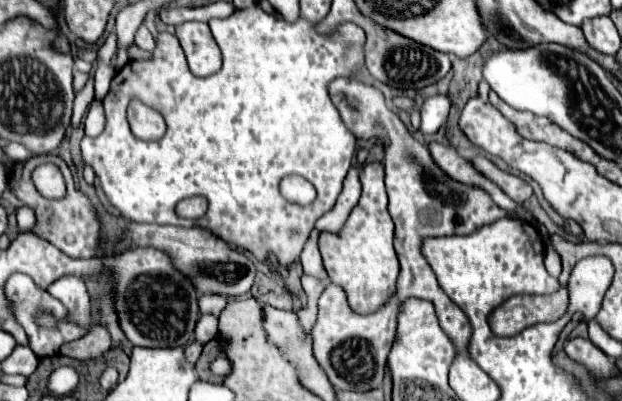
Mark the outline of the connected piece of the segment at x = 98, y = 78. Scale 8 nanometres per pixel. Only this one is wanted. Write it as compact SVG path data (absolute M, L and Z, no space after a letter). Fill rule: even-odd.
M110 34L104 46L98 50L98 60L94 64L94 90L98 100L102 100L104 94L110 90L110 80L116 74L116 68L112 66L114 52L116 52L116 34Z

